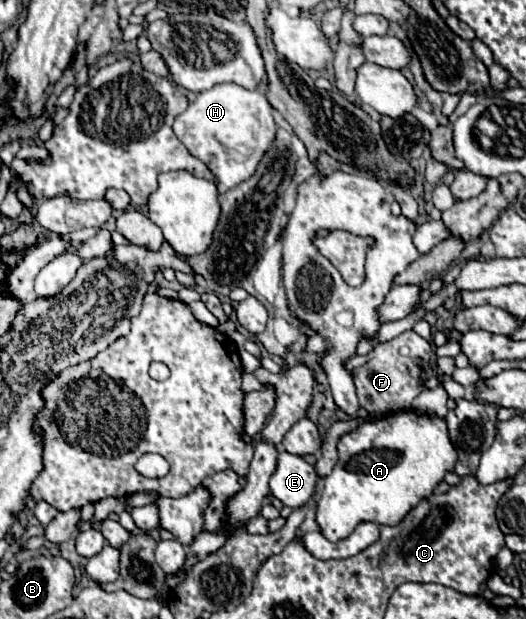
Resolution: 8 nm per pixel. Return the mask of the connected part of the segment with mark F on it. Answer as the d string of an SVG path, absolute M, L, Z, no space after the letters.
M407 330L397 338L377 344L373 352L365 356L355 356L347 362L347 370L353 374L353 382L357 388L359 406L369 414L391 414L403 412L411 408L411 402L423 390L425 364L431 360L431 344L421 338L417 332Z

